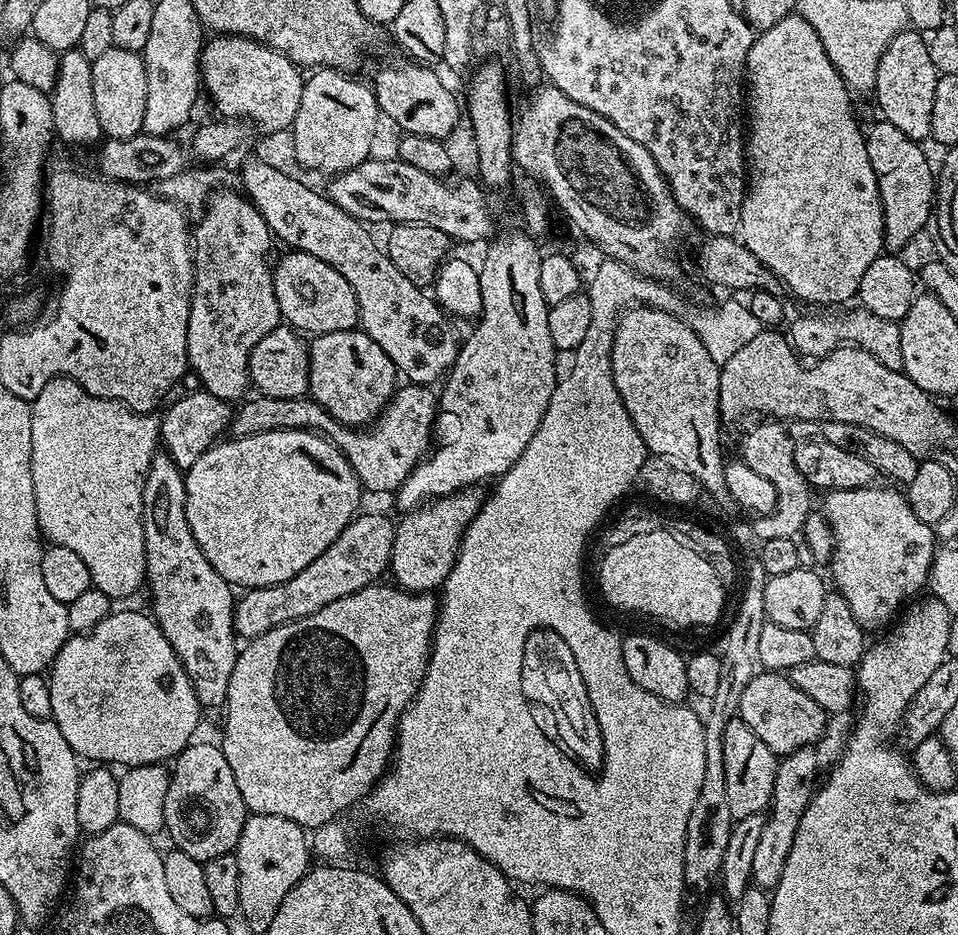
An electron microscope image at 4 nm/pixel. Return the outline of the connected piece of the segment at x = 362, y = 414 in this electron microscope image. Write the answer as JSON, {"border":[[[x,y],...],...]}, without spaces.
{"border":[[[353,330],[351,332],[323,332],[322,335],[315,337],[308,344],[308,390],[311,399],[317,400],[328,413],[332,415],[333,420],[339,424],[347,424],[349,426],[367,426],[379,416],[380,411],[391,400],[393,392],[398,387],[398,373],[396,367],[390,362],[390,358],[386,354],[386,350],[382,350],[382,346],[378,346],[378,342],[374,342],[374,338],[370,338],[363,330]]]}

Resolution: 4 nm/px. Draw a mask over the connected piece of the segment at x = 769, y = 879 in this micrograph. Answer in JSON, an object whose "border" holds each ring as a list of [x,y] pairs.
{"border":[[[828,730],[820,737],[818,747],[799,748],[787,753],[777,763],[772,802],[766,812],[762,838],[758,842],[757,849],[754,850],[753,885],[771,890],[776,887],[778,878],[782,878],[782,866],[786,866],[786,858],[790,858],[790,846],[794,846],[794,834],[798,830],[802,814],[808,809],[808,804],[814,795],[814,787],[818,782],[816,774],[823,766],[824,760],[831,761],[841,751],[841,748],[842,736],[840,740],[838,733]]]}

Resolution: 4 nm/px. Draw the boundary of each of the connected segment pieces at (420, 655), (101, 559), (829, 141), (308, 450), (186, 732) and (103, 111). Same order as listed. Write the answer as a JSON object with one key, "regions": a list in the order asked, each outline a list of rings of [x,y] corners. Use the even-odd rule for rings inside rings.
{"regions":[[[[377,582],[354,594],[346,594],[346,598],[338,598],[338,602],[322,606],[322,610],[314,610],[314,614],[306,614],[306,618],[274,626],[274,630],[266,630],[266,634],[251,637],[245,643],[248,645],[239,649],[234,662],[234,674],[230,674],[230,690],[223,707],[224,737],[219,737],[218,743],[230,771],[234,774],[234,782],[242,793],[242,802],[248,807],[249,813],[286,818],[299,828],[315,830],[323,824],[333,823],[359,800],[361,803],[387,772],[396,747],[396,725],[400,722],[401,714],[407,710],[408,703],[416,697],[422,678],[426,674],[428,656],[432,652],[432,633],[436,631],[438,600],[435,595],[427,592],[405,592],[391,583],[384,583]]],[[[56,376],[46,386],[42,386],[42,394],[31,401],[32,405],[32,473],[34,474],[34,498],[36,499],[36,509],[38,510],[38,526],[40,535],[49,545],[57,544],[66,546],[66,550],[74,550],[82,562],[86,562],[86,570],[90,570],[92,587],[102,590],[113,602],[120,602],[127,596],[135,594],[139,588],[143,589],[146,584],[146,542],[144,541],[144,531],[142,530],[142,518],[144,517],[144,507],[142,506],[142,490],[146,482],[146,474],[150,470],[152,457],[158,451],[160,444],[160,416],[147,412],[135,412],[117,400],[107,400],[98,398],[90,394],[82,387],[77,380],[72,380],[68,376]]],[[[799,14],[782,18],[782,22],[774,22],[770,30],[759,33],[753,39],[748,55],[746,80],[746,124],[750,131],[746,136],[746,191],[740,215],[739,239],[744,241],[754,258],[758,258],[783,282],[785,289],[789,293],[793,292],[798,299],[805,300],[808,304],[844,304],[851,296],[853,299],[859,293],[862,274],[866,274],[870,262],[874,262],[874,258],[885,251],[884,211],[880,191],[874,166],[870,166],[870,154],[866,154],[865,133],[862,128],[860,132],[860,124],[852,113],[853,93],[830,62],[822,46],[822,38],[818,38],[814,26],[810,26],[810,22],[806,22]]],[[[306,428],[274,430],[262,434],[221,439],[208,448],[206,454],[202,454],[202,458],[198,458],[198,462],[194,462],[194,466],[186,469],[184,485],[186,486],[186,522],[190,522],[190,530],[198,542],[202,554],[206,554],[210,566],[214,566],[214,570],[218,570],[218,574],[225,582],[240,590],[281,584],[294,578],[294,574],[306,570],[306,566],[310,566],[310,562],[314,562],[314,558],[318,558],[324,553],[334,542],[334,538],[338,538],[338,534],[342,534],[342,530],[352,521],[352,517],[357,515],[359,508],[356,507],[360,504],[360,492],[362,493],[361,482],[349,466],[348,459],[337,450],[335,444],[327,436],[322,436],[318,432],[309,432]]],[[[119,610],[109,612],[106,618],[102,618],[102,622],[98,622],[98,626],[94,626],[88,632],[69,635],[62,650],[58,650],[58,654],[52,659],[50,671],[47,673],[50,686],[51,720],[58,726],[58,730],[62,730],[66,742],[75,750],[77,757],[84,759],[85,756],[86,759],[92,760],[88,762],[99,762],[104,766],[124,764],[125,769],[147,764],[164,764],[179,756],[184,748],[193,743],[195,736],[192,735],[195,734],[196,727],[200,724],[200,716],[202,717],[202,709],[194,694],[194,686],[190,682],[182,662],[174,654],[174,648],[170,646],[170,642],[166,642],[166,634],[162,634],[162,630],[153,617],[147,611],[144,612],[119,612]]],[[[111,48],[102,58],[92,61],[92,81],[94,82],[94,111],[98,114],[98,126],[107,139],[130,139],[144,132],[146,118],[146,66],[139,52]]]]}

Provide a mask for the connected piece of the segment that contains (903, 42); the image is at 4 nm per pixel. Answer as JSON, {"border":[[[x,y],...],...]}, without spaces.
{"border":[[[915,30],[899,32],[890,46],[886,46],[878,64],[874,97],[880,107],[879,115],[898,126],[906,138],[917,142],[929,139],[932,135],[930,114],[934,114],[934,90],[940,78],[934,70],[934,62],[930,62],[927,39]]]}

